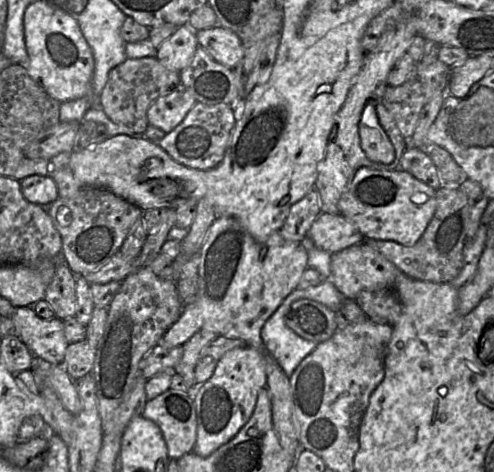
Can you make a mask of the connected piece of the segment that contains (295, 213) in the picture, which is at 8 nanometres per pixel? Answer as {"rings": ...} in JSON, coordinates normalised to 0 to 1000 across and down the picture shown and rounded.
{"rings":[[[636,398],[589,436],[567,485],[569,500],[583,511],[611,513],[648,451],[646,415]]]}

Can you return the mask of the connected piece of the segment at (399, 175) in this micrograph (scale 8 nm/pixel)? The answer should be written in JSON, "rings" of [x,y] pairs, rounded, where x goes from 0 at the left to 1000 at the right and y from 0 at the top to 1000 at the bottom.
{"rings":[[[729,356],[684,428],[686,453],[702,462],[739,508],[838,519],[860,492],[885,434],[883,403],[812,360]]]}

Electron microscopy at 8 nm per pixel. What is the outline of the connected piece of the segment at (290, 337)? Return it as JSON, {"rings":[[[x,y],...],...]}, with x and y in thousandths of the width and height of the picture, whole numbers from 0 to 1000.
{"rings":[[[583,625],[563,655],[540,676],[528,697],[528,716],[540,744],[557,758],[585,799],[607,767],[626,752],[644,727],[615,718],[577,684],[577,669],[589,644],[619,625]]]}

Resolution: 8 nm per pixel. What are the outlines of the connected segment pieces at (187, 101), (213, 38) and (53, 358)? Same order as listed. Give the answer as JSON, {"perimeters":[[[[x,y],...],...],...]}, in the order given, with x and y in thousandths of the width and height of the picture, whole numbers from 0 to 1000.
{"perimeters":[[[[362,176],[346,195],[326,201],[304,222],[298,233],[300,261],[338,284],[370,256],[397,218],[389,199]]],[[[433,55],[397,66],[405,100],[431,125],[472,146],[492,123],[496,102],[486,76],[460,59]]],[[[34,650],[20,674],[28,684],[30,708],[75,765],[89,773],[128,773],[140,727],[123,676],[85,676],[65,650]]]]}

